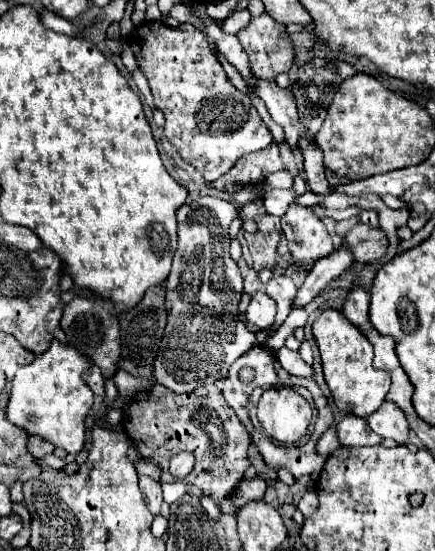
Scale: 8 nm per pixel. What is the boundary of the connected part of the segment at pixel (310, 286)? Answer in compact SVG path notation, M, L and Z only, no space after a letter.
M339 247L333 255L319 259L313 265L311 275L307 275L303 287L297 291L293 307L305 307L315 295L319 295L329 285L331 279L339 277L347 267L351 267L351 263L353 263L353 255L343 247Z

